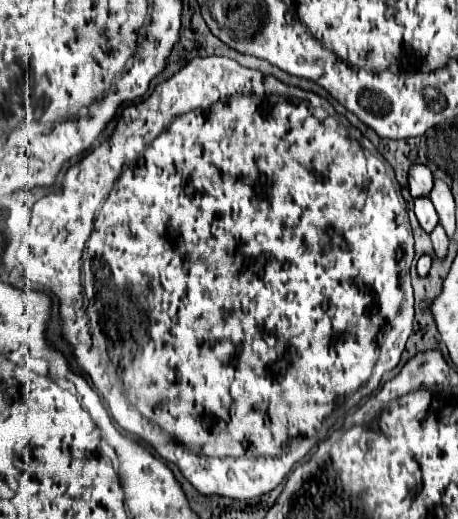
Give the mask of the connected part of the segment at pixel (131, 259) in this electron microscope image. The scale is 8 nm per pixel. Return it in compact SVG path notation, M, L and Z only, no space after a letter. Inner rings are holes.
M211 55L211 57L195 57L195 59L191 59L169 81L157 85L157 89L151 93L151 97L147 97L145 101L141 101L137 105L127 107L121 113L121 117L117 121L117 129L109 137L109 141L101 143L101 147L93 149L87 157L83 157L79 163L75 163L75 165L71 165L67 169L61 191L59 193L51 193L47 197L41 197L35 203L33 213L31 213L31 223L29 223L29 227L27 227L25 235L23 235L23 243L21 243L19 251L17 251L17 259L23 265L25 277L31 283L45 285L47 289L51 289L59 297L59 313L61 313L61 319L63 319L63 335L71 343L79 367L91 377L91 381L93 381L93 385L109 412L111 421L117 431L132 437L142 445L144 445L145 441L145 446L153 447L163 459L175 463L181 469L181 473L185 475L185 479L199 493L203 493L203 495L223 495L223 497L231 497L231 499L253 499L253 497L259 497L259 495L265 495L265 493L273 491L283 481L283 477L289 473L289 469L295 463L305 459L305 455L313 447L317 447L319 441L327 438L328 431L333 427L331 425L335 424L339 417L354 409L362 398L371 395L377 390L383 373L387 373L387 371L391 371L391 369L395 369L399 365L401 355L405 351L405 343L407 343L409 335L413 333L415 315L412 283L411 287L407 289L407 293L403 289L403 277L407 277L407 269L401 267L401 261L403 261L403 255L405 255L405 243L413 243L414 249L415 241L408 217L407 205L405 199L401 197L401 186L396 181L392 166L357 127L353 127L343 115L339 115L327 99L323 99L323 97L319 97L315 93L309 93L309 91L303 91L303 89L297 89L297 87L289 87L289 85L281 83L279 79L275 79L273 75L265 75L265 73L261 73L257 69L243 67L243 65L239 65L233 59ZM247 173L255 173L255 181ZM343 279L345 281L353 281L353 287L343 291ZM281 327L285 327L285 335L287 337L283 337L283 333L279 333Z

